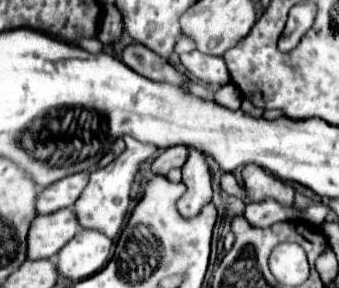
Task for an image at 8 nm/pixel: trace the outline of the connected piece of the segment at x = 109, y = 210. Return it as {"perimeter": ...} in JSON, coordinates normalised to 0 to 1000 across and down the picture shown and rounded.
{"perimeter":[[[369,476],[369,497],[375,497],[375,517],[363,524],[363,538],[351,538],[333,566],[322,566],[316,580],[304,587],[280,587],[268,601],[268,622],[263,622],[263,642],[245,656],[239,684],[221,698],[215,712],[215,733],[221,733],[221,753],[227,753],[227,774],[245,788],[245,795],[280,795],[280,802],[304,802],[304,816],[339,830],[363,781],[369,781],[369,760],[375,760],[375,733],[381,733],[381,656],[386,656],[386,635],[392,635],[392,615],[410,587],[410,566],[434,545],[445,545],[457,531],[457,510],[451,503],[422,503],[398,483],[375,483]]]}

